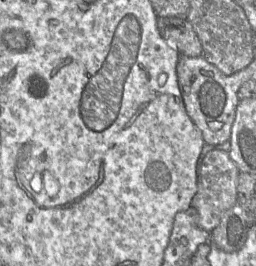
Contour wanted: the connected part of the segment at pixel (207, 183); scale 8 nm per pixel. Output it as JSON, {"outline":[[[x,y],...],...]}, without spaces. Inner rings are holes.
{"outline":[[[213,149],[202,159],[199,167],[198,191],[191,206],[198,212],[198,226],[212,232],[221,221],[224,213],[237,203],[237,181],[240,171],[228,151]]]}

